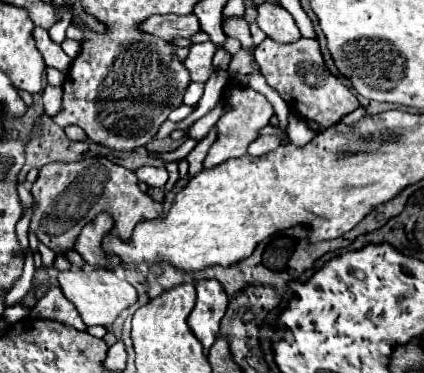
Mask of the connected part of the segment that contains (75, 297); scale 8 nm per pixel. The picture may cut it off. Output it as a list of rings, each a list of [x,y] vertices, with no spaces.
[[[98,267],[92,269],[90,273],[84,271],[60,271],[58,273],[58,283],[62,293],[66,295],[68,301],[74,303],[74,307],[78,309],[82,321],[86,325],[112,325],[114,319],[128,309],[130,305],[134,305],[138,301],[138,293],[136,289],[114,269],[106,269],[106,267]]]

